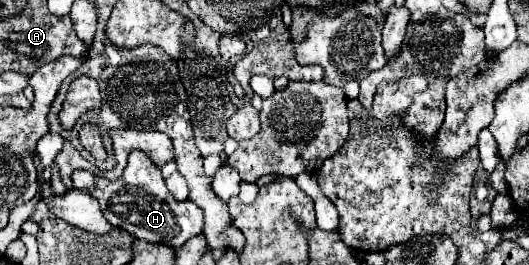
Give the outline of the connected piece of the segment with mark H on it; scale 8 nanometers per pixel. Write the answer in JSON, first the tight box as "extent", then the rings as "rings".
{"extent":[72,149,204,249],"rings":[[[140,149],[130,153],[124,175],[118,177],[116,181],[102,179],[90,171],[74,171],[72,183],[74,183],[74,189],[82,189],[98,199],[104,217],[114,227],[126,231],[128,235],[134,235],[136,239],[178,249],[190,237],[202,233],[202,225],[204,225],[202,211],[190,199],[176,201],[174,197],[170,197],[170,191],[164,185],[160,169]]]}

